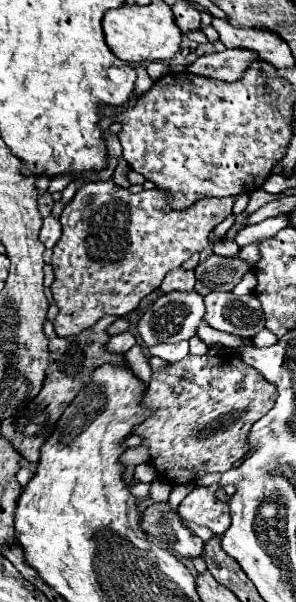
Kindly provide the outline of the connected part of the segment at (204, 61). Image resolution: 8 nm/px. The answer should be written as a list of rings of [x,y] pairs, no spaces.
[[[238,48],[224,50],[222,54],[200,56],[196,62],[188,66],[188,72],[198,74],[198,76],[216,78],[216,80],[234,82],[248,68],[248,62],[252,62],[252,58],[256,58],[256,54],[250,50],[238,50]]]

